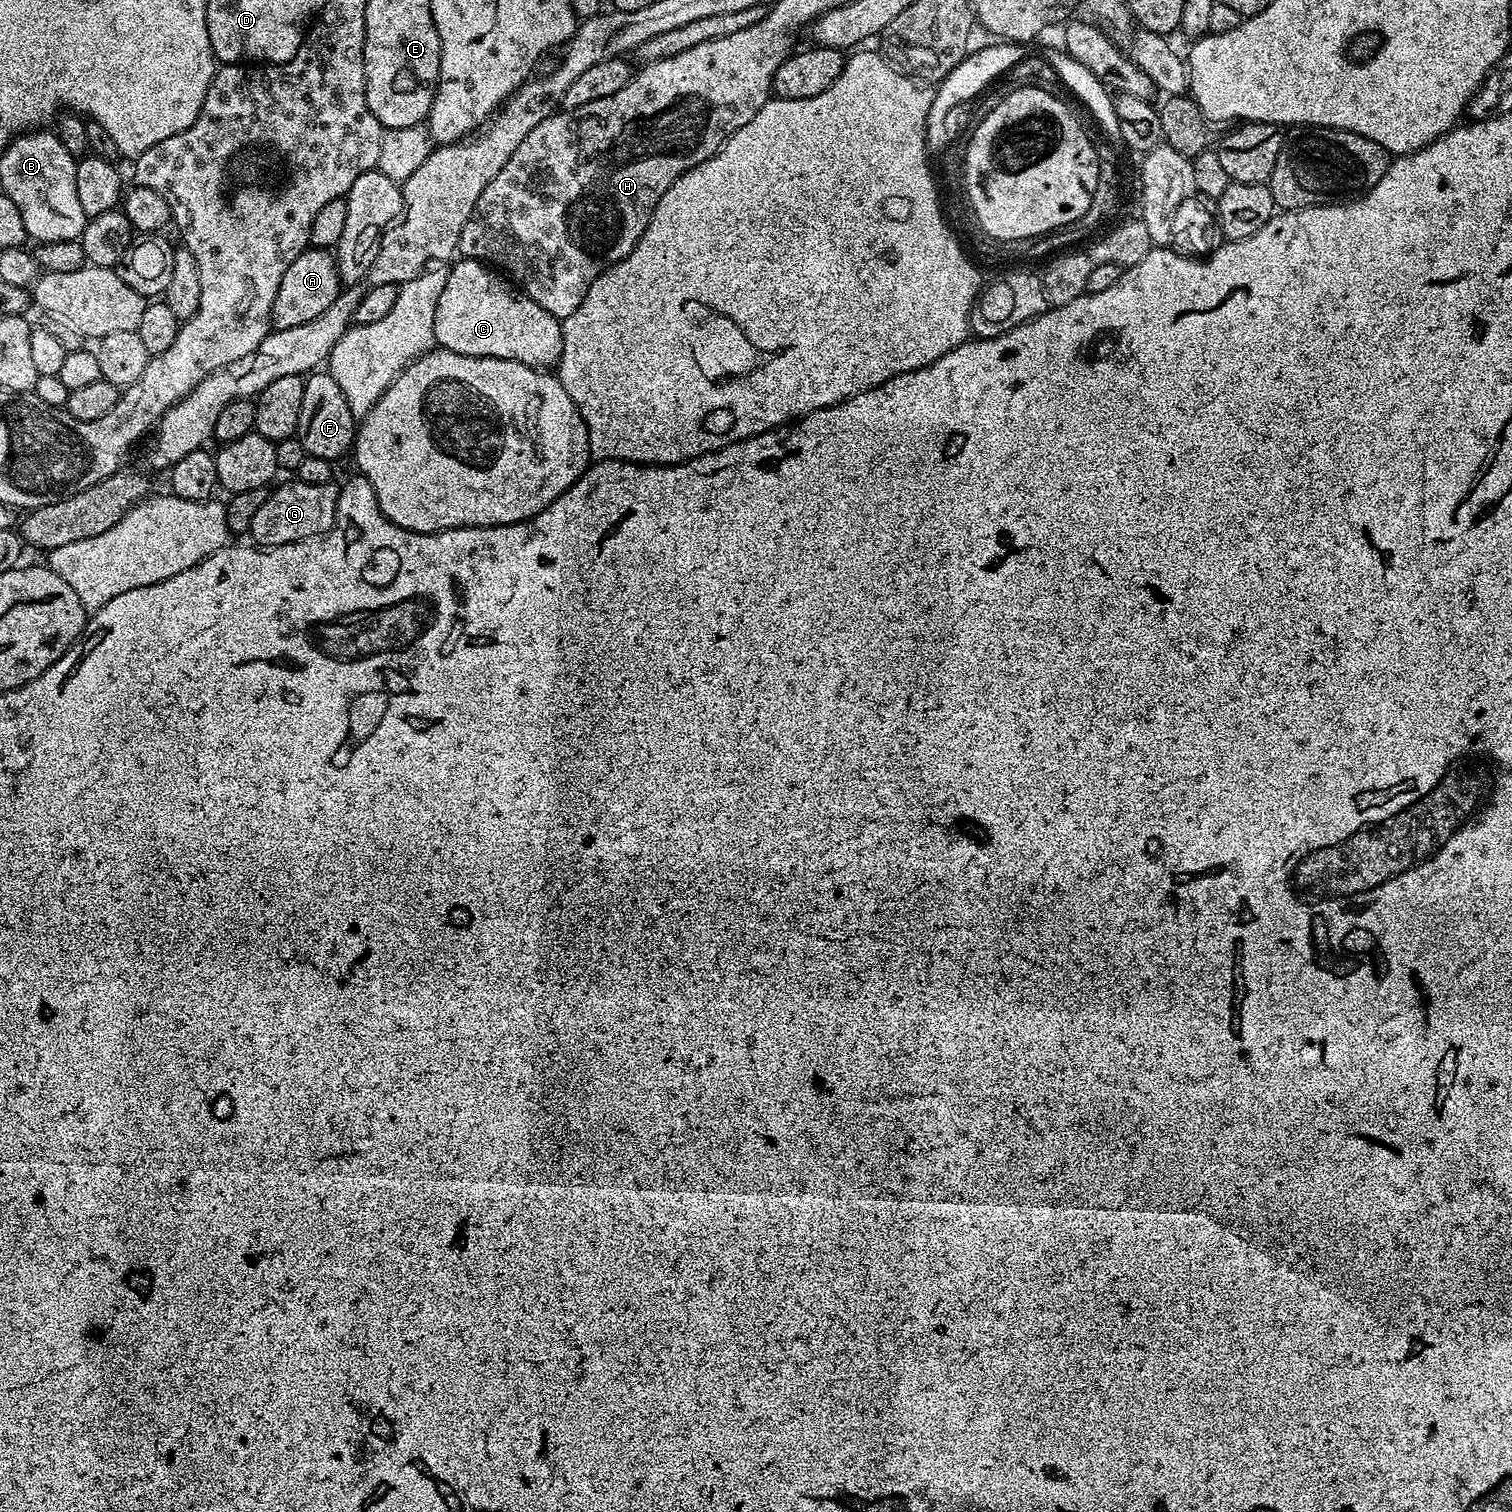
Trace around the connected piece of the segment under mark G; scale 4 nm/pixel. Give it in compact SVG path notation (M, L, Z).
M295 478L289 480L289 484L284 484L281 488L273 487L266 502L262 502L260 509L254 513L250 536L256 539L253 541L261 548L273 548L290 542L308 540L311 536L323 536L334 526L339 487L335 483L310 486Z

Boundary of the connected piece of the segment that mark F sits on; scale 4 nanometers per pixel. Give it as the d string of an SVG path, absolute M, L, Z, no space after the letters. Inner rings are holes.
M317 370L305 379L302 390L302 410L298 413L298 426L296 436L302 442L305 453L314 458L326 458L333 462L339 461L339 456L344 456L353 451L356 442L356 430L358 427L358 417L350 410L346 402L346 394L338 390L338 382L326 370Z

